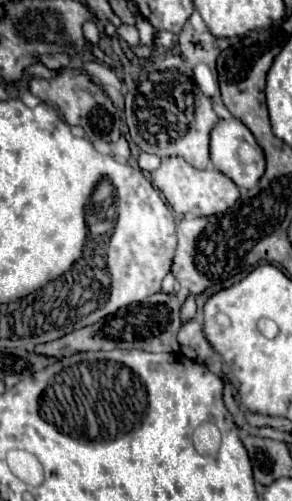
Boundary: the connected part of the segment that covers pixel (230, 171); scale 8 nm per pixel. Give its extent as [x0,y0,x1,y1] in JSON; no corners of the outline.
[210,119,266,189]

